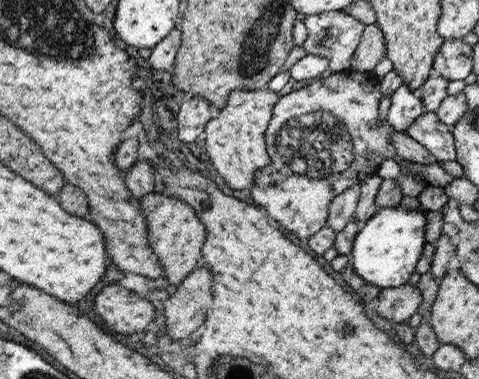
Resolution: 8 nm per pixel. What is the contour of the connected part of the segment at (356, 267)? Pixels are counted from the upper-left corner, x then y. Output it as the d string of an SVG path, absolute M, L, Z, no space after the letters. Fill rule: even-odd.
M424 185L417 196L417 204L419 210L405 210L399 205L381 208L361 224L359 232L353 239L350 252L350 266L357 276L380 289L398 287L407 283L426 241L425 214L440 211L448 201L443 188Z

